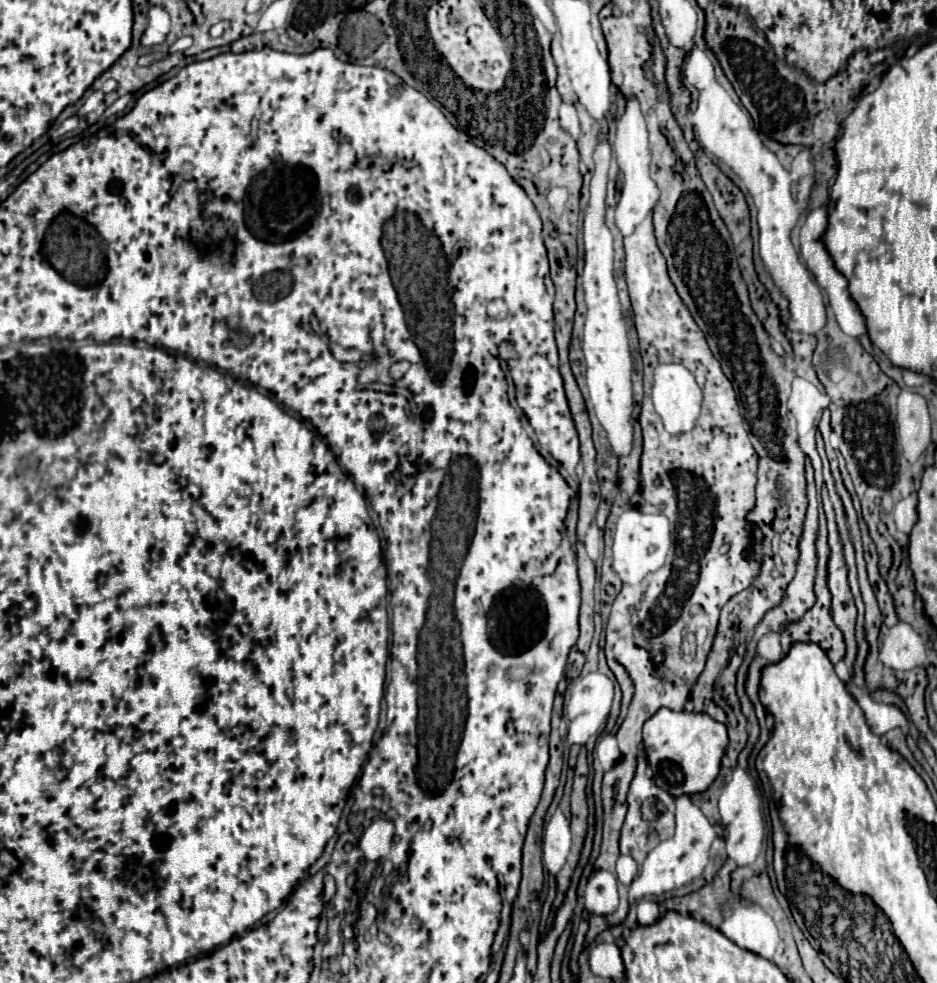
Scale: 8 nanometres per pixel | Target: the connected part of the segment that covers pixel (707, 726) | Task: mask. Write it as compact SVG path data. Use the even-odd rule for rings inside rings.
M661 708L643 726L643 744L647 760L653 768L655 784L667 790L671 796L705 792L717 778L721 758L729 744L727 726L713 720L707 714L697 712L675 712Z

